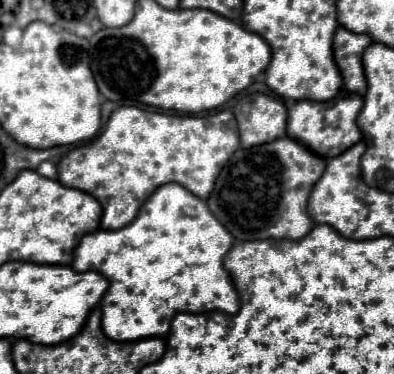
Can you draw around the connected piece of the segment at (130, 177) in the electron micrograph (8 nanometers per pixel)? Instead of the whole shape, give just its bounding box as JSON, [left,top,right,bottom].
[57,106,237,230]

